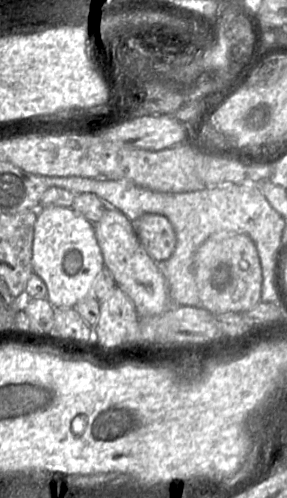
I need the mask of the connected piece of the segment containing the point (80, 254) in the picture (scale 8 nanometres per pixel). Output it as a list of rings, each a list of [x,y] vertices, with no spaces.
[[[42,207],[37,210],[32,244],[32,267],[46,285],[47,299],[54,308],[73,308],[92,294],[104,260],[94,225],[71,207]]]

